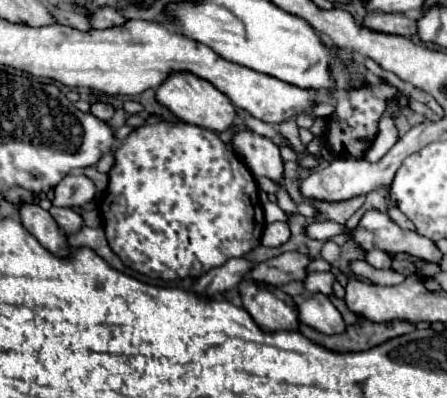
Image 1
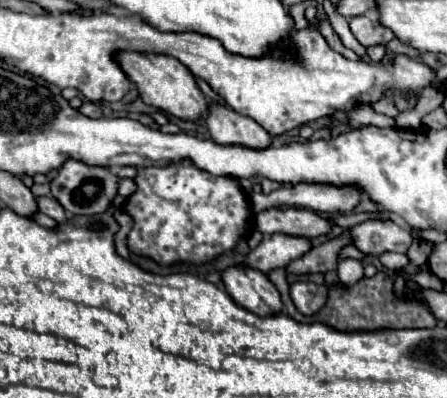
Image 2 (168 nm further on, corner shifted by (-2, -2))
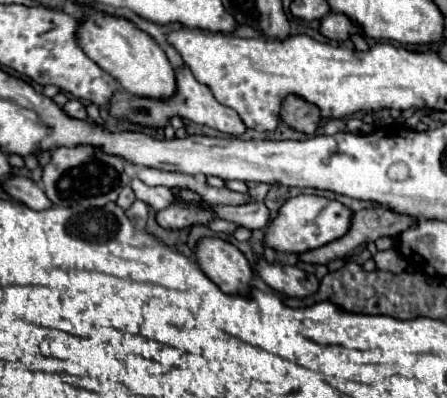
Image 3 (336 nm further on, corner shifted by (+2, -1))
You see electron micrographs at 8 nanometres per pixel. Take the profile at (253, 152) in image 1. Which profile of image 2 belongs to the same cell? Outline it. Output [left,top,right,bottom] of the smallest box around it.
[207,102,271,148]

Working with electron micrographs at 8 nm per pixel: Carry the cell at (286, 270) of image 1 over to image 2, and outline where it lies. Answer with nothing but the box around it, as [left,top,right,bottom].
[285,232,349,274]

